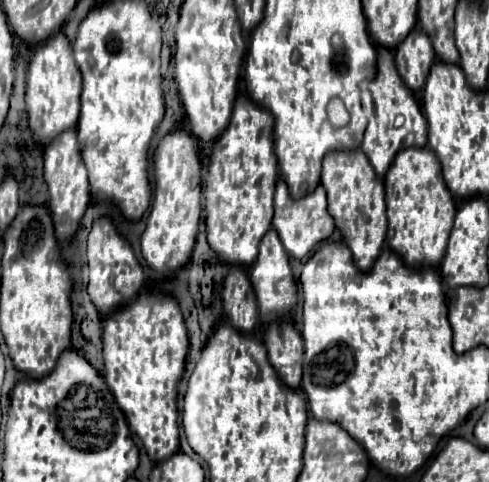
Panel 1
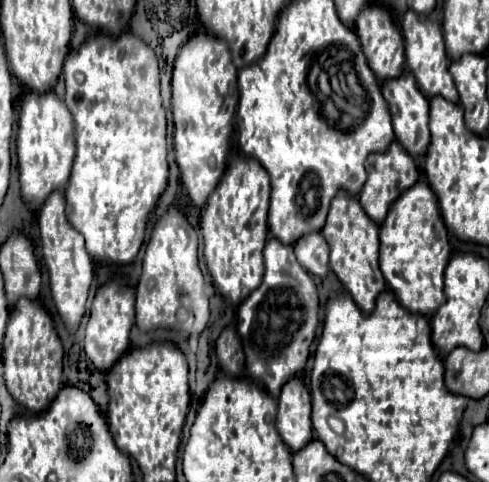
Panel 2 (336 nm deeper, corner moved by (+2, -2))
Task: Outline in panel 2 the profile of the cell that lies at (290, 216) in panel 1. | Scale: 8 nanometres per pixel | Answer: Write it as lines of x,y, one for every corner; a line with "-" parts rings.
321,232
303,234
293,244
299,264
315,276
325,276
329,270
329,246

